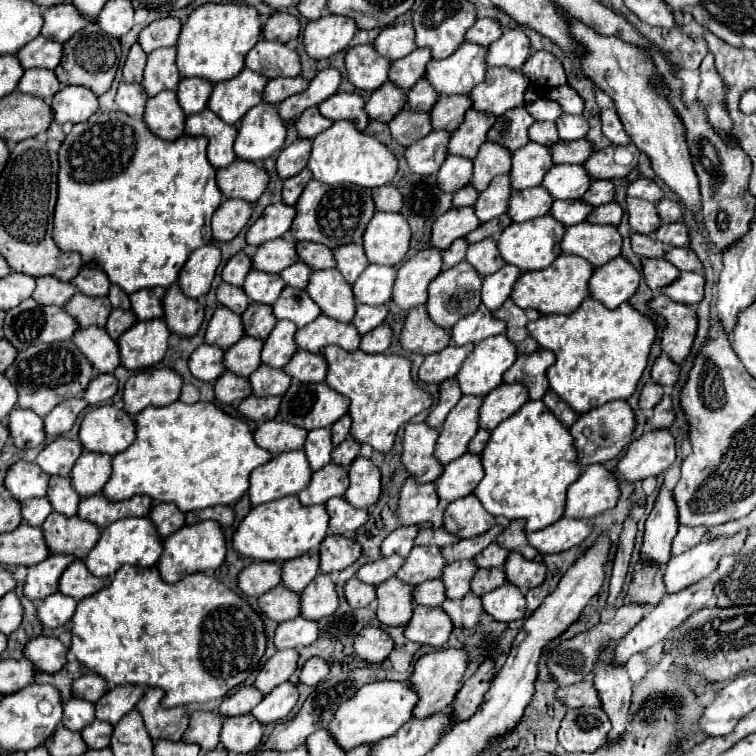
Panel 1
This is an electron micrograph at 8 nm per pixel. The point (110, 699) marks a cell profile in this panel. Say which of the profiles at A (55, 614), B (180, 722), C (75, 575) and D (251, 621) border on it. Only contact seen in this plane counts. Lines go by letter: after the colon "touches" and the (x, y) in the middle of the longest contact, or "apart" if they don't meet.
A: apart
B: touches (140, 698)
C: apart
D: touches (128, 684)

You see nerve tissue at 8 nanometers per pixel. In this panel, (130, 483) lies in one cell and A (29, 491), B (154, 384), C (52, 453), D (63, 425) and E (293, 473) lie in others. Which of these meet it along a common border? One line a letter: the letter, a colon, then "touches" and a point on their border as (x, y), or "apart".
A: apart
B: touches (155, 406)
C: apart
D: apart
E: touches (254, 469)

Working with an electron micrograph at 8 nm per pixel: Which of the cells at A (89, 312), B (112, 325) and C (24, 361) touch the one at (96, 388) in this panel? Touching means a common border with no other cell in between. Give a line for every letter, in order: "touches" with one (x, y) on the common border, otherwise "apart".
A: apart
B: apart
C: touches (87, 385)

